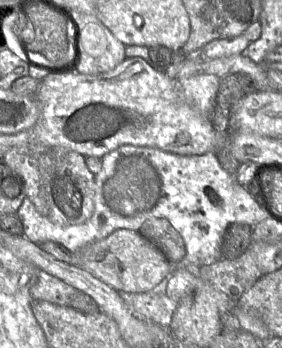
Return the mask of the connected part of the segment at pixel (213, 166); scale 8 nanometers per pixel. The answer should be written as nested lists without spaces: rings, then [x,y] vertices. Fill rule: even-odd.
[[[122,145],[101,157],[101,162],[102,168],[94,177],[94,212],[86,222],[67,226],[54,223],[39,213],[26,196],[17,211],[23,224],[23,235],[36,244],[45,241],[60,243],[70,252],[75,253],[87,244],[107,237],[117,229],[138,231],[148,219],[165,218],[181,235],[186,248],[185,257],[176,264],[176,267],[199,268],[222,258],[218,251],[219,243],[227,228],[237,224],[237,214],[245,211],[246,196],[249,196],[249,193],[221,166],[214,152],[184,156],[152,147]]]

